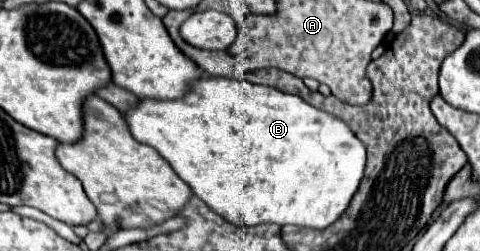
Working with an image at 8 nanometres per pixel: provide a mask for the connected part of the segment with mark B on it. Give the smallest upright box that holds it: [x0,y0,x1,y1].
[125,76,365,230]

